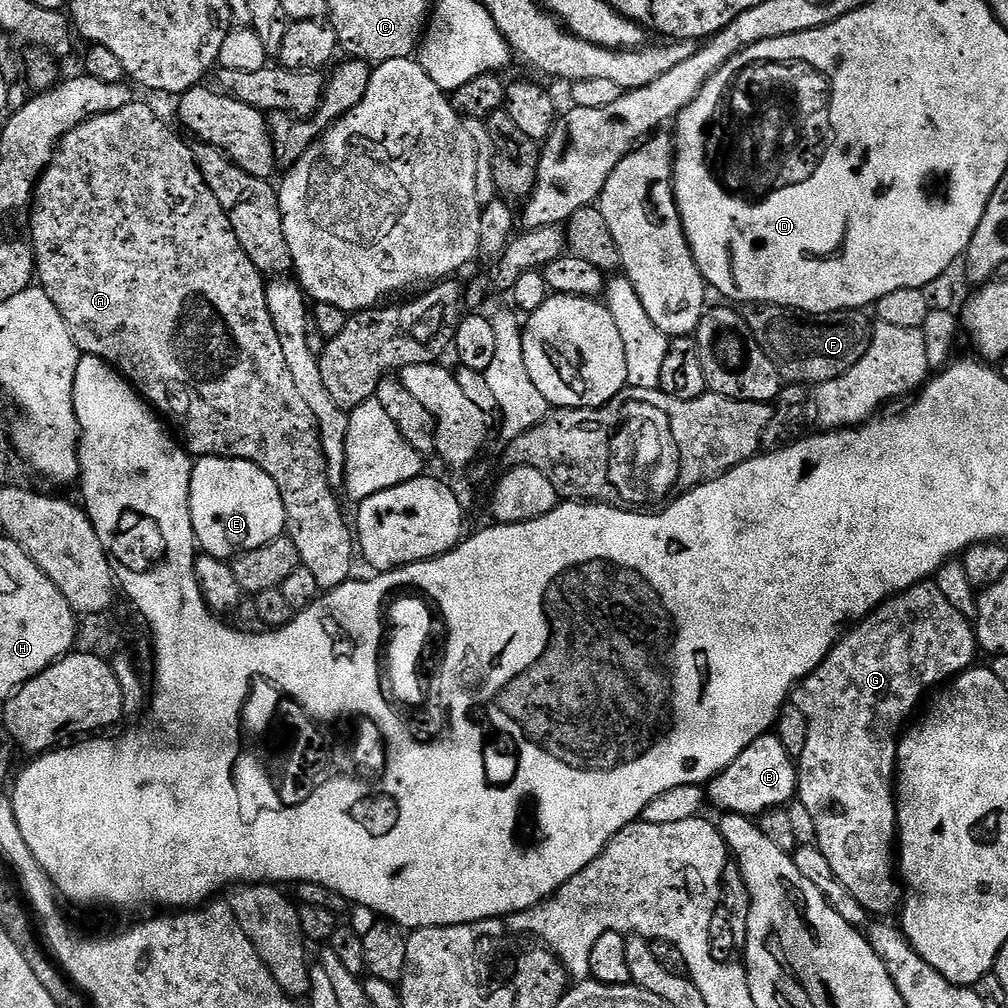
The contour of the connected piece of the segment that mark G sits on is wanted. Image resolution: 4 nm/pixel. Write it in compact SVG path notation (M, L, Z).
M936 583L916 584L910 590L891 596L865 620L853 624L790 697L791 707L802 710L808 723L806 750L798 757L798 799L814 818L815 847L826 854L830 870L834 870L838 882L858 898L865 913L888 912L898 904L894 875L894 845L898 840L894 785L896 750L902 732L899 724L919 706L920 699L928 691L931 693L953 676L973 667L977 663L976 652L973 621L946 602Z

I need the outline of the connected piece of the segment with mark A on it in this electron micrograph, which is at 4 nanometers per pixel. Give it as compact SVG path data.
M129 102L122 106L122 110L91 116L86 122L66 133L60 141L47 170L40 175L40 181L36 184L30 205L31 212L30 243L36 254L38 284L44 289L50 302L58 306L58 314L62 314L77 350L86 356L102 358L116 369L161 417L169 421L172 419L183 447L193 457L224 456L228 460L245 460L266 470L266 474L274 478L278 494L282 494L286 510L286 535L294 542L303 568L314 574L322 590L337 588L353 579L354 532L349 521L348 524L344 521L344 512L336 501L337 491L328 481L320 429L316 426L314 414L310 414L310 406L306 406L306 402L299 396L294 386L294 377L290 375L290 366L286 366L286 357L282 355L282 342L278 342L278 330L274 330L274 322L266 306L265 277L254 266L254 262L246 258L246 250L242 250L242 242L238 242L238 234L234 234L234 226L230 226L226 210L222 210L218 198L214 198L210 186L206 186L202 178L200 167L196 165L196 159L192 156L192 148L184 145L156 117L155 110L147 108L144 104Z

